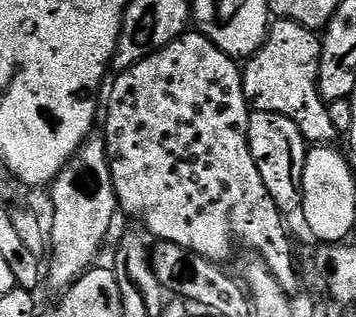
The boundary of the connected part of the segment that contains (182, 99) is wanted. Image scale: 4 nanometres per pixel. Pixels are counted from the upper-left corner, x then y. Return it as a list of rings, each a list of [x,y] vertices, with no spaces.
[[[274,20],[269,26],[269,35],[265,38],[265,45],[253,57],[244,62],[245,65],[245,89],[241,86],[241,73],[237,70],[238,62],[232,57],[228,57],[215,43],[211,43],[209,37],[203,36],[199,31],[186,31],[182,37],[175,39],[167,47],[158,49],[147,59],[135,63],[129,69],[120,70],[116,74],[117,78],[108,86],[109,106],[104,106],[103,121],[105,117],[105,133],[103,140],[105,150],[109,156],[109,166],[111,167],[111,179],[115,187],[117,203],[122,214],[126,213],[129,217],[138,217],[142,221],[144,232],[149,237],[157,241],[175,243],[183,247],[186,253],[194,253],[196,257],[201,257],[205,261],[214,263],[226,263],[233,257],[233,248],[237,241],[241,245],[246,245],[249,249],[254,249],[256,256],[273,273],[275,279],[279,281],[279,287],[290,295],[296,294],[295,291],[300,287],[301,281],[297,278],[297,265],[293,262],[293,245],[289,242],[289,233],[285,230],[283,210],[271,199],[271,191],[267,191],[267,183],[263,183],[263,175],[259,175],[259,167],[251,155],[249,146],[249,115],[251,110],[258,113],[274,113],[283,115],[299,127],[299,131],[304,135],[306,142],[312,143],[317,147],[329,147],[338,140],[339,135],[335,131],[335,123],[331,123],[328,104],[321,98],[321,92],[317,86],[319,79],[319,67],[321,66],[321,37],[314,30],[303,27],[294,21]]]

